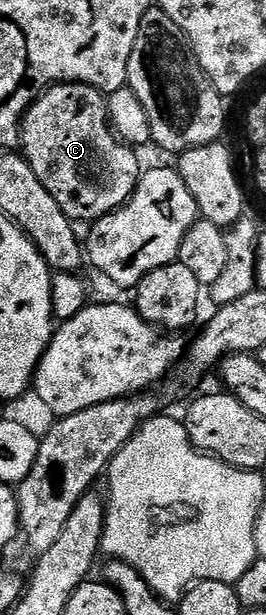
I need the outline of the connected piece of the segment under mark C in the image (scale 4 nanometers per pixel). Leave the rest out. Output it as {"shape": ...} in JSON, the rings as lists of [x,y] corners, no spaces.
{"shape":[[[54,83],[38,94],[21,119],[19,151],[31,169],[35,169],[35,177],[43,181],[43,189],[59,201],[59,209],[74,221],[96,221],[117,211],[133,196],[143,174],[143,166],[137,160],[138,152],[118,138],[110,123],[106,96],[86,83]]]}

